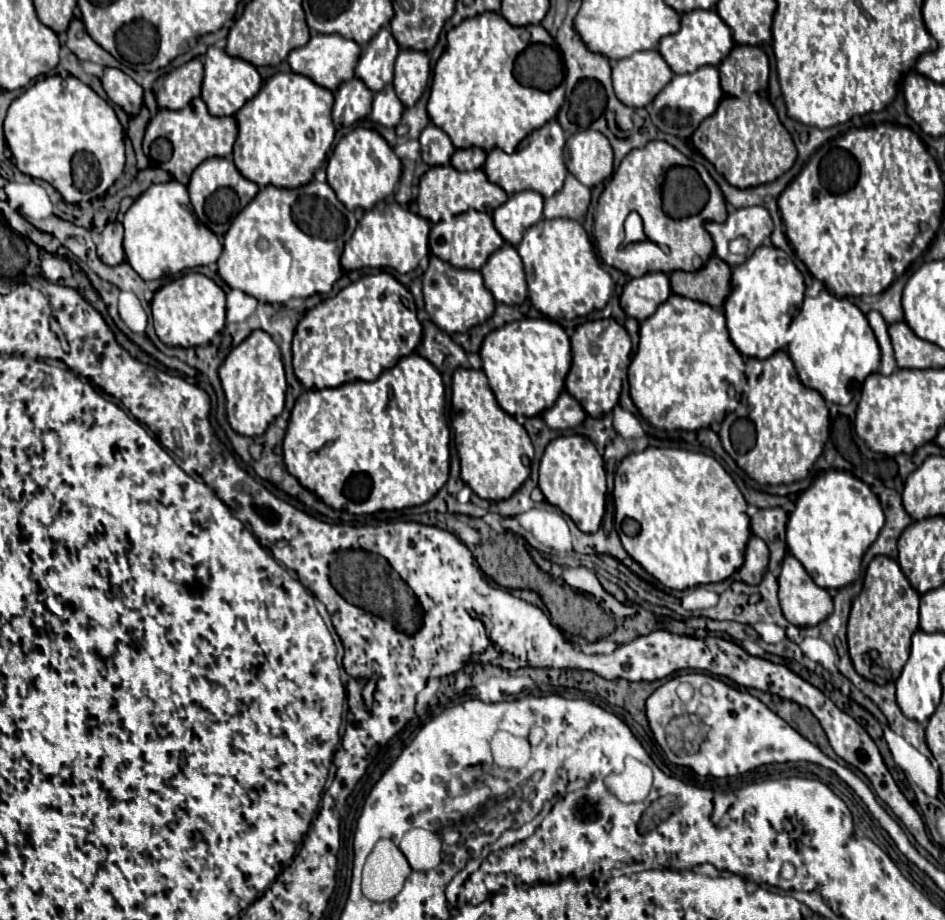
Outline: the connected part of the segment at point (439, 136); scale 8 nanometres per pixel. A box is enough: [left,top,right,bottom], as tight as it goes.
[419,124,455,166]

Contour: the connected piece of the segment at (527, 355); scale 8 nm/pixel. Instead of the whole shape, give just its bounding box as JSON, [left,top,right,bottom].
[479,318,571,418]

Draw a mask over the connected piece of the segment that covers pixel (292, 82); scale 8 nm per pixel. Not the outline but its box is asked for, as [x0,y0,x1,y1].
[233,72,335,188]

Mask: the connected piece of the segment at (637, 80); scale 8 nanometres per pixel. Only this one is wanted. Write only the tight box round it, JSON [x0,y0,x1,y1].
[613,50,673,108]

